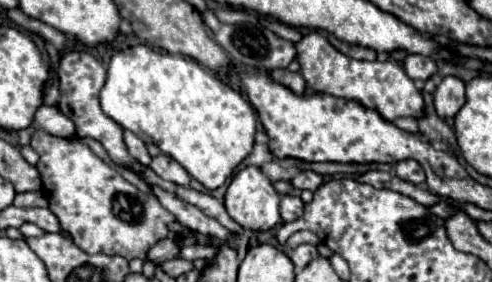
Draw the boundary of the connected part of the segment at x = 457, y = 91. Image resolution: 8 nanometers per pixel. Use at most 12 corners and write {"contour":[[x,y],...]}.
{"contour":[[455,76],[443,78],[435,90],[441,118],[463,108],[465,84]]}

